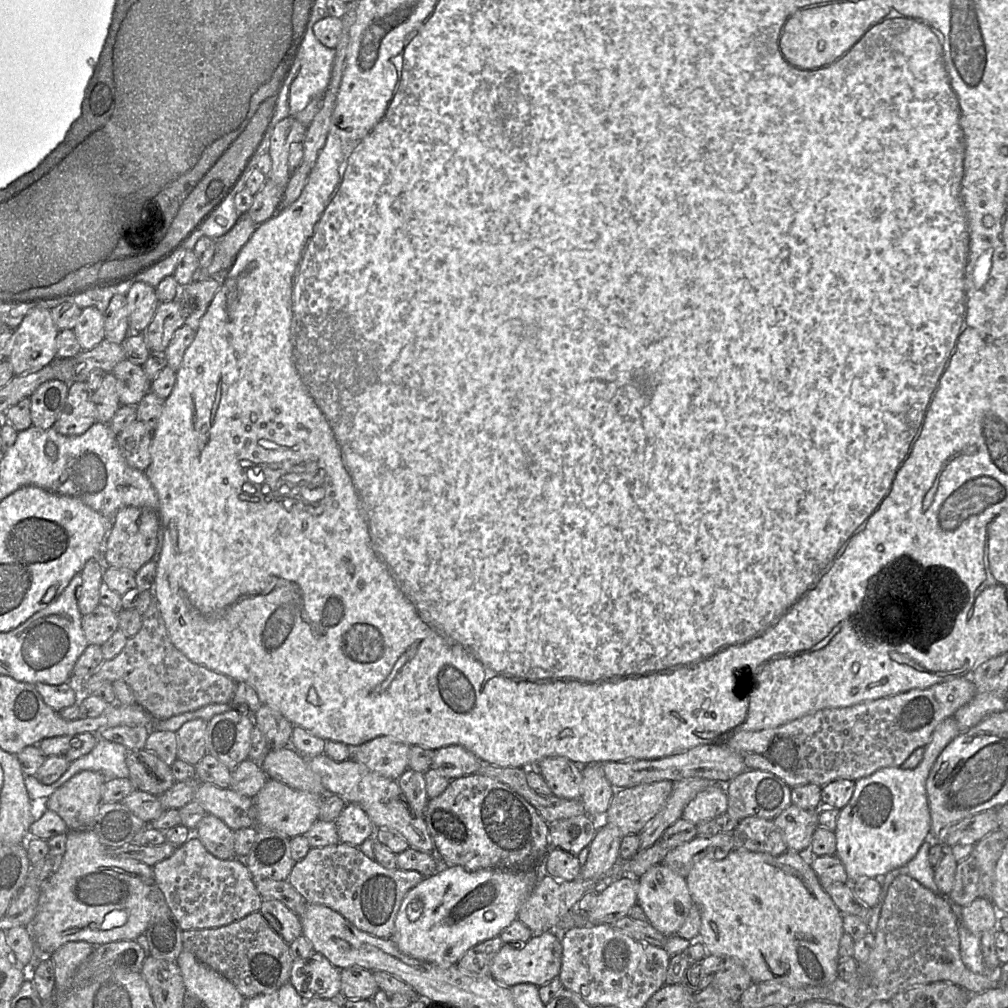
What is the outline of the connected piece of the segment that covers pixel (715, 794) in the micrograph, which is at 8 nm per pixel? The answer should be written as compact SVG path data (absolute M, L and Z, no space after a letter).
M716 783L698 793L684 808L684 820L696 825L709 821L727 811L728 800L724 784Z

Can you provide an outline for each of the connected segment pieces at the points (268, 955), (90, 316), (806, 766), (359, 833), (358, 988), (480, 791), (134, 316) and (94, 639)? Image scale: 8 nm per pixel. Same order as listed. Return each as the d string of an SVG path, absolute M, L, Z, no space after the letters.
M259 911L219 928L183 931L182 941L185 950L232 982L244 998L272 993L289 982L294 961L289 944Z
M95 307L82 309L73 331L82 351L91 350L105 339L104 313Z
M958 677L926 689L912 689L848 707L820 710L776 728L741 731L725 744L743 758L747 769L771 772L791 789L807 784L822 787L838 779L856 781L881 768L901 766L917 748L925 747L935 728L970 702L975 692L972 677Z
M347 803L335 820L339 843L360 846L366 839L374 837L376 827L367 813L354 803Z
M358 966L340 970L341 995L351 1000L370 1000L379 990L372 971Z
M475 773L451 780L441 795L428 801L423 817L437 856L445 866L462 866L469 871L537 870L550 850L549 824L538 811L511 787L483 774Z
M137 282L127 294L127 302L130 333L144 332L160 304L156 288L145 282Z
M99 604L91 613L82 616L81 626L88 643L101 646L118 629L118 614Z

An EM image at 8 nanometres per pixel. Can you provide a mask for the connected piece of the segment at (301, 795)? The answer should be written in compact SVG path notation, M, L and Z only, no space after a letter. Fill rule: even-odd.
M268 778L262 789L253 798L257 829L266 829L288 838L305 835L319 818L322 802L320 796L296 790L279 781Z

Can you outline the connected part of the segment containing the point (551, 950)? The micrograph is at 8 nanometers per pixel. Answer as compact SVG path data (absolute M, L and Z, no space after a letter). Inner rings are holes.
M546 931L542 934L533 934L520 949L503 945L492 961L490 975L499 984L507 987L521 983L530 983L540 987L559 976L561 960L560 935L555 931Z

